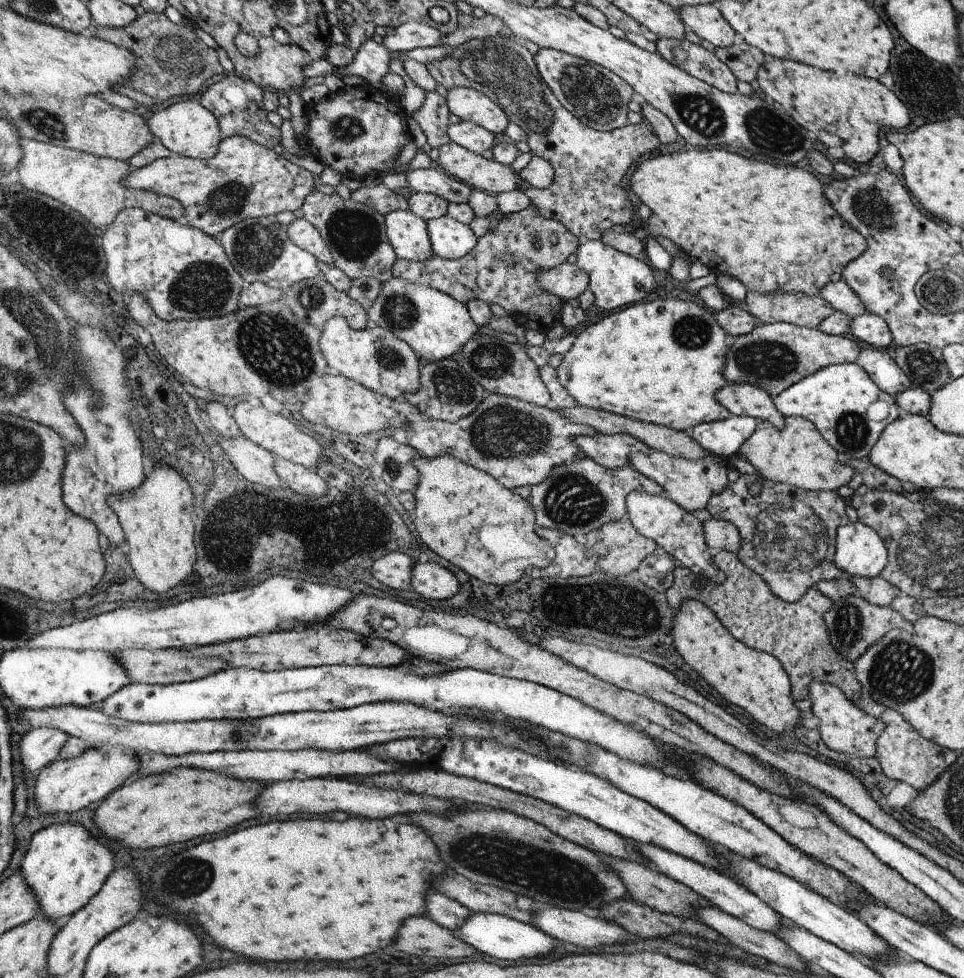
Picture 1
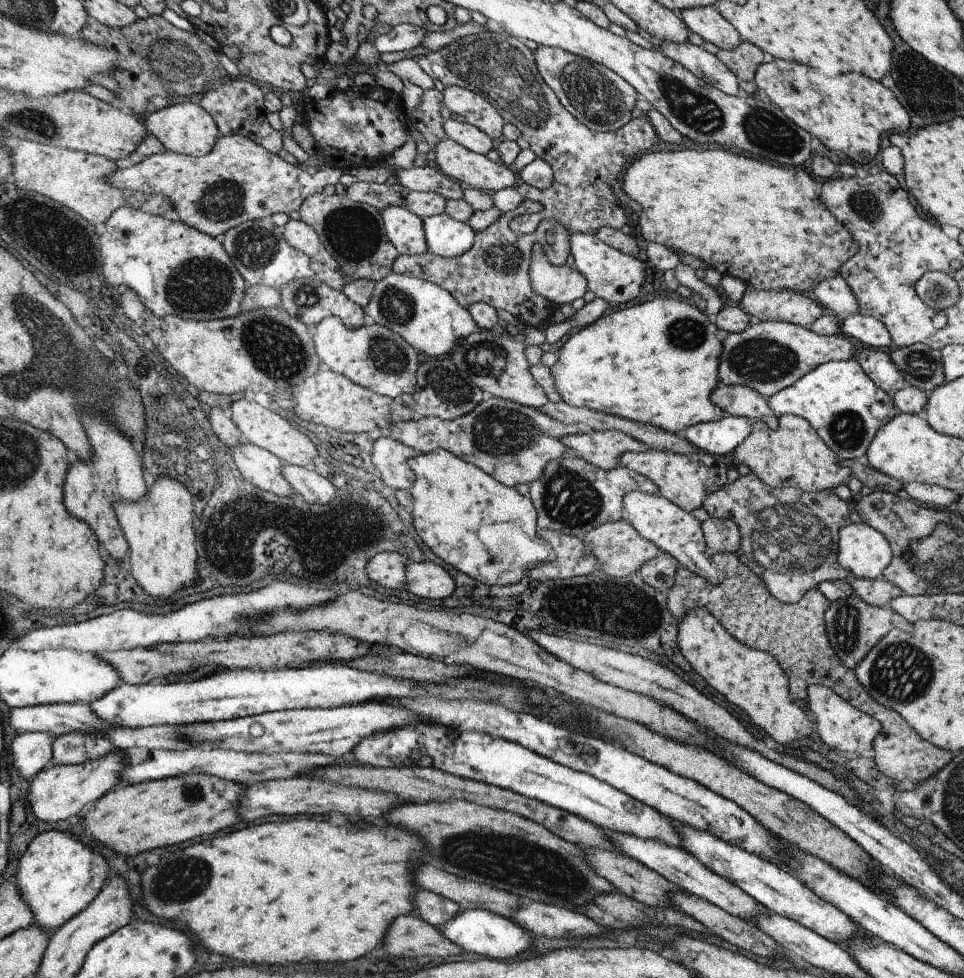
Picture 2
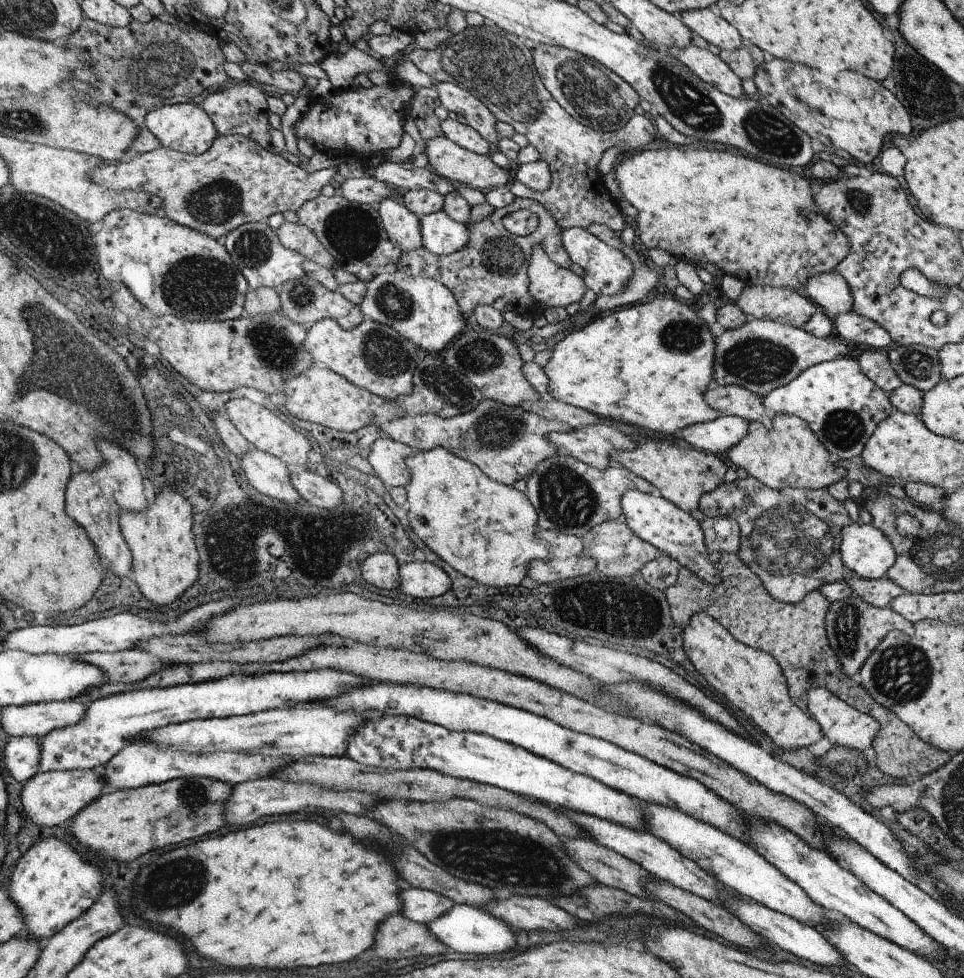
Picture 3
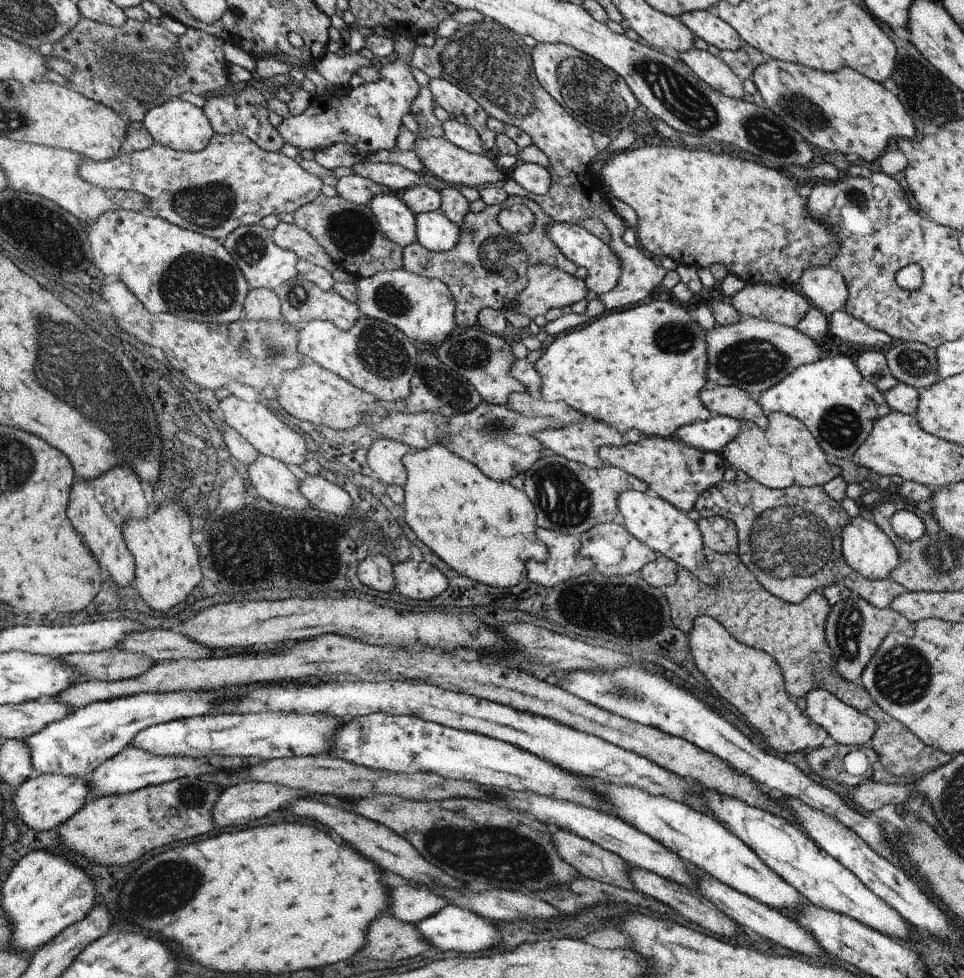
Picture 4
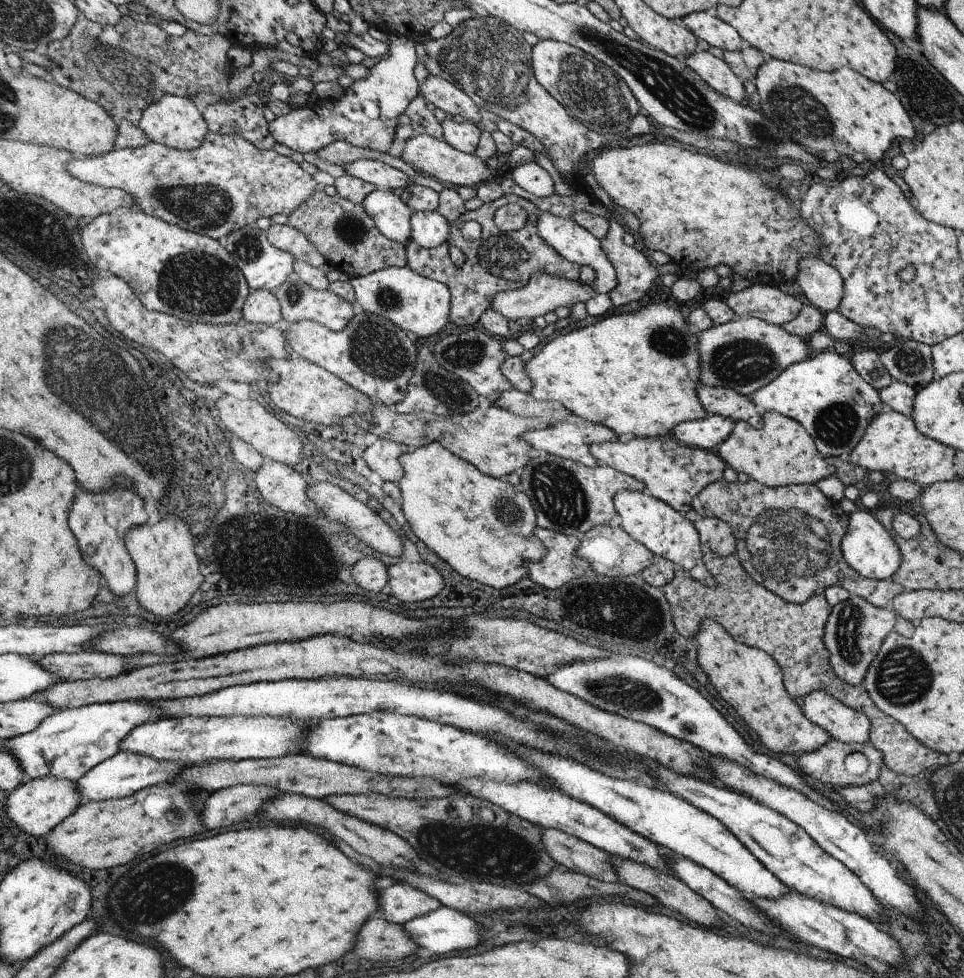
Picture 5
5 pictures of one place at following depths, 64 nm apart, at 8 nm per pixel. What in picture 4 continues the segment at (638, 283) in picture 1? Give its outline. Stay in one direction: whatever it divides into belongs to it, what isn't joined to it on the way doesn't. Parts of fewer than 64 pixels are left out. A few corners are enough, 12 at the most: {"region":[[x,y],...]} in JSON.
{"region":[[552,220],[547,233],[568,260],[584,266],[595,296],[620,282],[608,243],[582,225]]}

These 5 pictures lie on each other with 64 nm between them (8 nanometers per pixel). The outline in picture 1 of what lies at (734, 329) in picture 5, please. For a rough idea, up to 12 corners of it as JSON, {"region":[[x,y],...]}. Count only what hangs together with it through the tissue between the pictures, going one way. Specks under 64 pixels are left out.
{"region":[[758,325],[726,353],[730,383],[772,397],[830,365],[856,363],[852,338]]}

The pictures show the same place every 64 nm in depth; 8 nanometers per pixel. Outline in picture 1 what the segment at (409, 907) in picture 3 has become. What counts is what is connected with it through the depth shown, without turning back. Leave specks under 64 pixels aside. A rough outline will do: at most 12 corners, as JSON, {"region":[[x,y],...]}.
{"region":[[441,892],[426,896],[434,922],[458,931],[470,909]]}

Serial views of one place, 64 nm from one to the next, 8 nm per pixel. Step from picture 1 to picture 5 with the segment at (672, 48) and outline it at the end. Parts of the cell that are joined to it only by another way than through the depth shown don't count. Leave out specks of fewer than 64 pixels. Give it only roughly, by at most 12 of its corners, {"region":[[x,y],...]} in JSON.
{"region":[[696,50],[683,58],[703,82],[736,102],[747,95],[722,59]]}

